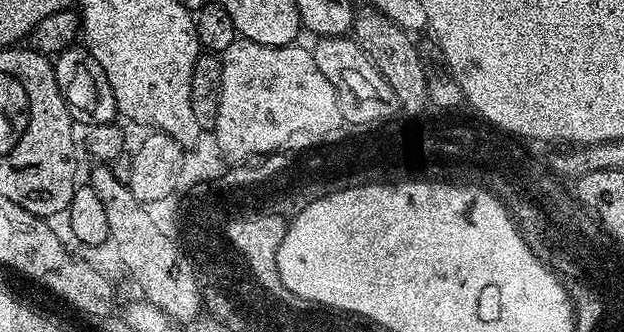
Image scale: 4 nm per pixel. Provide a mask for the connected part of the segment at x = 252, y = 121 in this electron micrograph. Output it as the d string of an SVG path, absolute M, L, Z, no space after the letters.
M236 37L232 41L232 45L228 45L228 49L220 52L222 61L222 72L220 73L220 113L216 113L216 125L212 132L212 139L222 144L226 152L230 156L244 156L247 152L275 151L277 147L302 147L303 144L315 143L315 140L322 140L329 137L332 133L336 133L339 128L338 107L335 107L334 95L331 91L330 84L322 78L320 69L316 69L316 61L313 54L309 50L306 51L299 45L291 45L288 47L273 47L272 45L260 45L251 39L243 39Z

